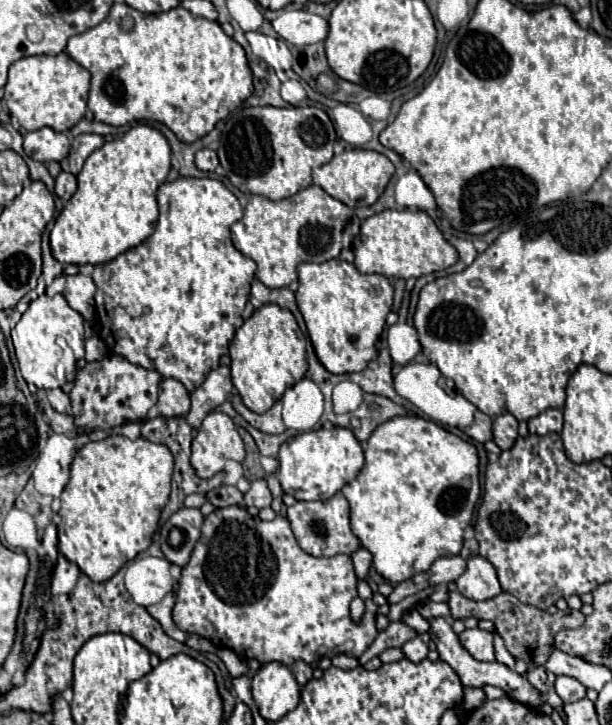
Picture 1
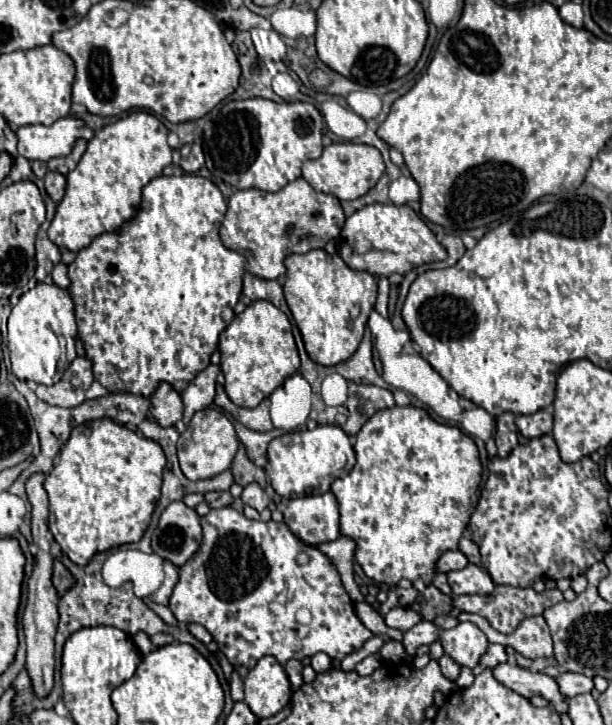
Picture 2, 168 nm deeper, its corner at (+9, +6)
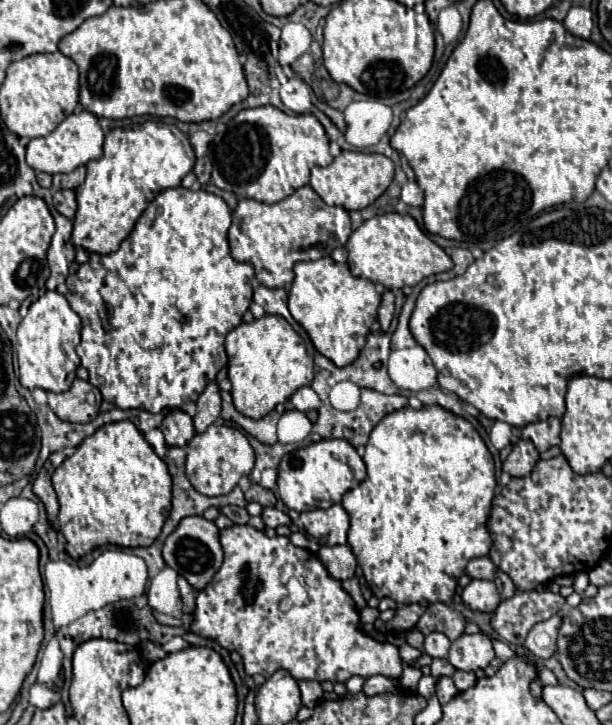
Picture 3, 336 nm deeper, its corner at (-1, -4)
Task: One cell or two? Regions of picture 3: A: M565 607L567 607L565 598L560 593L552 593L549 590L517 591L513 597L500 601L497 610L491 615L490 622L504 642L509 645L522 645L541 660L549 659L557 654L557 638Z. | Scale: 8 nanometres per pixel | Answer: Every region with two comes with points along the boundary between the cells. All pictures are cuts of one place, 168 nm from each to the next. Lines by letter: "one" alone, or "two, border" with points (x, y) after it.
A: two, border (561, 613), (556, 612), (538, 622), (524, 638), (524, 645)

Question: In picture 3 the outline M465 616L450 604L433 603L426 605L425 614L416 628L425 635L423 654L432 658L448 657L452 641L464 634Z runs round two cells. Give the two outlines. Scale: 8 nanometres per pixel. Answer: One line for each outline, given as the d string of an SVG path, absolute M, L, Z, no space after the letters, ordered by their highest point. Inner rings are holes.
M433 603L426 605L425 614L417 622L416 628L425 636L441 632L450 641L455 641L464 634L466 623L468 621L465 616L450 604Z
M441 632L430 633L424 638L423 654L429 655L432 658L446 658L448 657L452 641L449 640Z

